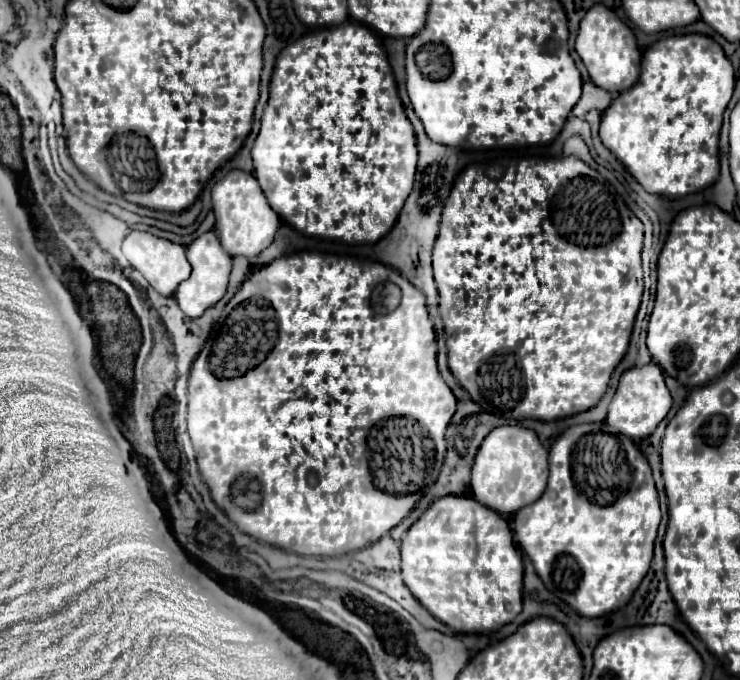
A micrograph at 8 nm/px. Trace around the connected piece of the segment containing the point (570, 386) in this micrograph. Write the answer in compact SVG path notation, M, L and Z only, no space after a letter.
M563 156L563 158L551 158L551 160L541 160L541 162L531 162L531 160L521 160L513 170L509 170L503 178L499 180L491 180L479 166L471 166L467 170L463 170L459 174L459 178L455 180L455 186L451 190L451 196L447 198L447 204L443 206L443 220L441 220L441 232L437 232L437 239L433 248L433 267L432 267L432 250L431 250L431 268L434 270L435 286L437 286L437 312L441 318L441 324L433 322L436 331L443 331L447 337L447 343L441 344L438 347L437 363L439 369L439 352L447 352L447 368L449 372L459 380L459 384L471 394L471 398L485 410L497 416L505 416L505 418L513 418L513 420L525 420L525 418L535 418L535 420L557 420L557 418L567 418L579 412L585 412L589 408L593 408L605 394L609 378L615 370L615 366L621 362L621 358L627 352L629 346L629 336L633 330L633 322L637 316L639 306L641 304L641 294L643 294L644 281L643 272L641 272L641 246L643 246L644 227L641 220L625 206L625 202L615 194L615 188L593 168L589 168L585 162L581 162L575 156Z

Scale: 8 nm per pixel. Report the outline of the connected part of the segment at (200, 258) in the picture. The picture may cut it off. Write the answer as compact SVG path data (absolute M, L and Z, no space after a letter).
M205 232L197 240L193 240L187 246L187 260L193 266L193 272L187 280L183 280L175 292L175 300L179 308L189 316L189 318L199 318L207 308L217 304L223 294L227 292L227 282L229 282L229 272L231 272L231 256L221 248L221 242L217 234Z

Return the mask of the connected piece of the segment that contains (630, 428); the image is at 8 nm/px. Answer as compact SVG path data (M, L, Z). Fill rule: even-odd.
M647 364L647 366L635 366L623 372L619 380L619 388L609 404L609 414L607 414L607 424L617 430L623 436L629 436L633 440L641 440L653 434L657 424L667 416L671 408L671 394L665 386L663 372L657 364Z

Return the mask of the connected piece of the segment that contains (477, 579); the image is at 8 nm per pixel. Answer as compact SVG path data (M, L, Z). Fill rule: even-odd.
M443 496L439 500L435 500L425 512L423 516L407 530L403 542L401 542L401 580L407 584L407 588L411 590L411 594L443 624L447 624L449 628L453 628L455 632L461 634L469 634L469 632L485 632L485 630L499 630L501 626L513 622L513 618L521 612L521 590L523 590L523 562L521 562L521 554L517 554L515 546L513 546L513 534L511 528L507 524L507 520L497 514L495 510L479 504L475 498L467 498L467 496Z

